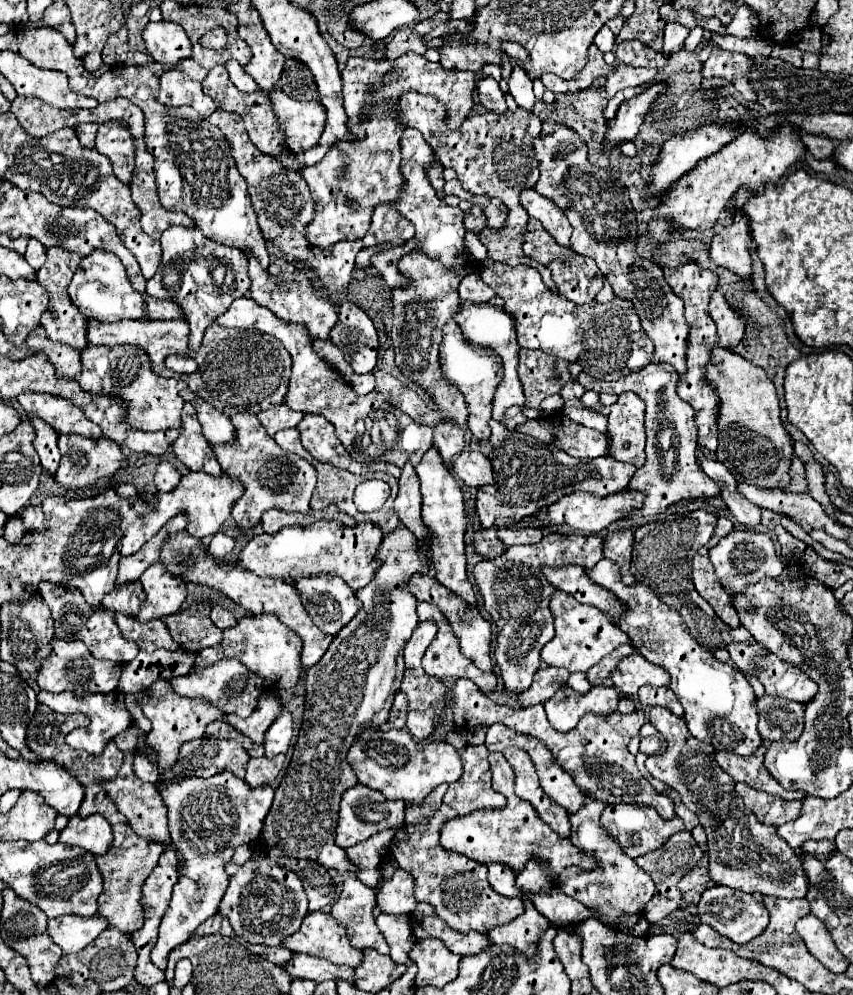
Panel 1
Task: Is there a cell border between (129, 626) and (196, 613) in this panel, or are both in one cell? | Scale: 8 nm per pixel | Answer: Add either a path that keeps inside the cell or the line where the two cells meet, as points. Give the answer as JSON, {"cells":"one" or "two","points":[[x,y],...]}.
{"cells":"two","points":[[161,619],[168,628],[175,644],[179,645],[179,648]]}

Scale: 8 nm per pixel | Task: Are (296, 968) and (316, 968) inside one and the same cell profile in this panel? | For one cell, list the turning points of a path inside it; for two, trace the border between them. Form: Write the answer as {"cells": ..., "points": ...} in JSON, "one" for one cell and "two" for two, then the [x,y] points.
{"cells":"one","points":[[306,968]]}

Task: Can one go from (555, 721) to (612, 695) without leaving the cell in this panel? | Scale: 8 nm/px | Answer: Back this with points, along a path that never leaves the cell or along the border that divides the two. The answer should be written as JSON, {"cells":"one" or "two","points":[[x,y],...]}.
{"cells":"one","points":[[574,714]]}

